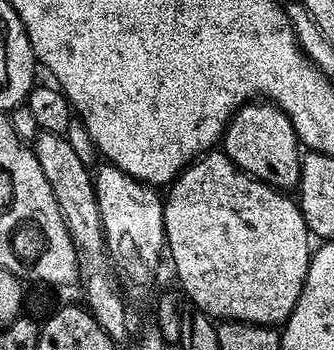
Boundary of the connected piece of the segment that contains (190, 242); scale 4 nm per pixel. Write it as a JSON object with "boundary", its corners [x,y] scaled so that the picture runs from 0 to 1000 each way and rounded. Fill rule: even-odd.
{"boundary":[[[623,431],[605,449],[587,449],[521,517],[512,520],[494,551],[488,577],[488,671],[494,680],[494,711],[512,720],[512,746],[524,754],[524,780],[536,789],[533,823],[554,840],[569,869],[617,894],[635,911],[668,917],[740,917],[751,929],[793,929],[802,934],[835,934],[859,914],[859,903],[889,877],[889,854],[907,829],[919,766],[931,749],[937,720],[937,680],[919,663],[919,640],[901,614],[892,583],[871,574],[856,549],[829,543],[793,517],[772,517],[766,506],[743,500],[731,483],[716,483],[665,431]]]}

